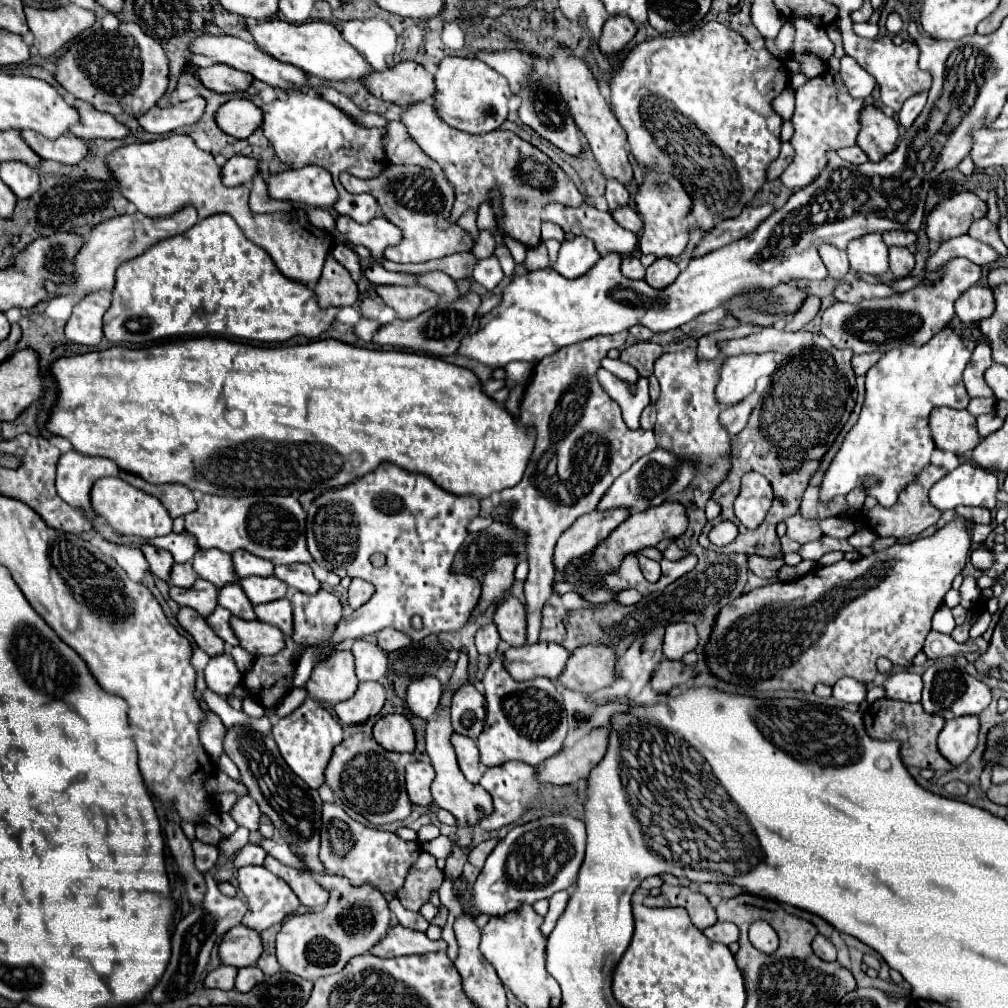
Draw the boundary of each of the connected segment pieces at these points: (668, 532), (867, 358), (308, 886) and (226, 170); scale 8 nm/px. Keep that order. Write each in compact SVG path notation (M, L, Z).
M662 503L660 507L650 507L646 511L640 513L632 513L618 529L612 531L612 535L608 537L608 541L602 541L596 549L594 549L594 557L592 561L586 565L584 573L588 577L592 575L604 575L610 569L616 569L622 561L624 555L628 553L638 553L644 547L654 547L658 541L662 539L678 539L680 535L684 535L684 531L688 529L688 517L686 517L686 509L680 503Z
M868 353L868 355L854 355L852 359L852 367L854 367L854 373L856 375L866 375L870 367L874 367L878 363L882 355L880 353Z
M266 857L264 867L270 873L284 879L290 885L290 889L296 893L296 897L300 899L302 905L306 905L306 907L326 905L328 891L306 869L296 869L296 867L290 867L290 865L282 865L274 857Z
M234 155L222 167L222 181L226 187L250 183L254 173L258 173L258 163L252 157Z

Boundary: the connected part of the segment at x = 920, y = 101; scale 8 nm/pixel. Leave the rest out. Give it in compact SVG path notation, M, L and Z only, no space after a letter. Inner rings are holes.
M918 93L916 97L910 97L904 105L902 105L902 109L900 109L900 123L904 125L904 127L910 127L912 123L914 123L914 119L922 113L922 109L924 109L924 105L926 105L926 97L928 97L928 93Z

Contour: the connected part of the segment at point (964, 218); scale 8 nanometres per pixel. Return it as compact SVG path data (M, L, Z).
M964 191L948 201L938 203L926 219L926 235L930 241L948 241L968 233L972 221L986 217L988 207L976 193Z

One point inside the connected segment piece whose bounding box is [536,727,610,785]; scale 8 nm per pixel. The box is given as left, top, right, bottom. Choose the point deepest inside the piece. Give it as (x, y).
(572, 763)

